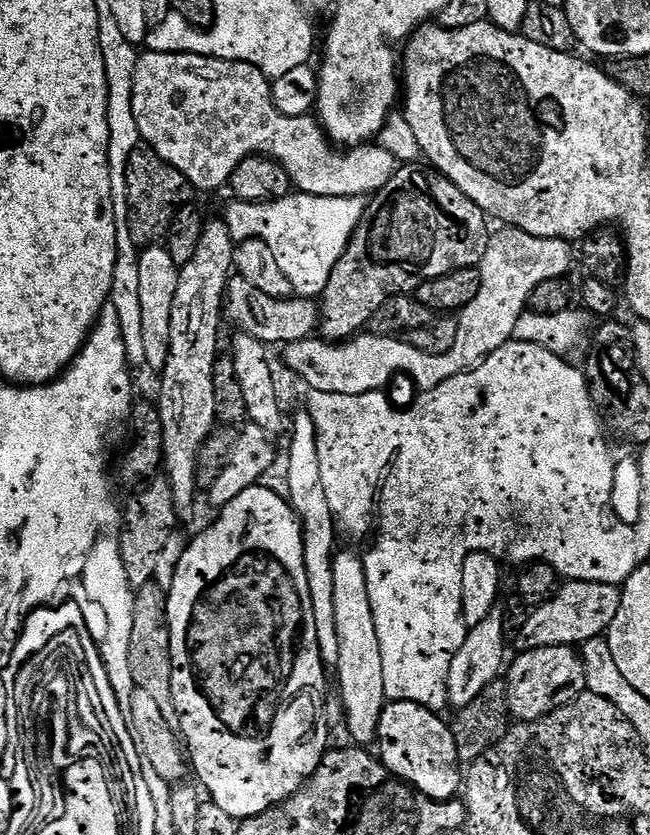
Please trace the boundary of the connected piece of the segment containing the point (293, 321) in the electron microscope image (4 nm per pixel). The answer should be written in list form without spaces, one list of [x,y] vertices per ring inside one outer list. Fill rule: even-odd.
[[[233,275],[227,285],[226,316],[240,324],[239,331],[253,336],[269,346],[287,346],[307,340],[317,331],[320,323],[320,309],[315,299],[276,299],[264,294],[257,287],[246,282],[240,275]]]

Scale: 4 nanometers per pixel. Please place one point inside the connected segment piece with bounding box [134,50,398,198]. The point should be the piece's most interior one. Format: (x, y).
(201, 115)

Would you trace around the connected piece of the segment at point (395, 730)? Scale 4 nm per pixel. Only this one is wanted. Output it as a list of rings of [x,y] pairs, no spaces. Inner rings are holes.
[[[393,700],[385,703],[380,715],[380,725],[376,731],[376,740],[380,744],[378,756],[385,767],[399,780],[411,785],[421,794],[432,800],[450,800],[461,791],[462,788],[462,765],[458,758],[458,750],[454,742],[454,734],[449,721],[443,715],[431,712],[421,704],[414,702],[402,702]]]

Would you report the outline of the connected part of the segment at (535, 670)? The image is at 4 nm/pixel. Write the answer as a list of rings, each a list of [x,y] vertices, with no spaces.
[[[566,644],[546,646],[538,650],[520,652],[517,657],[513,664],[511,661],[506,672],[508,711],[517,721],[540,720],[588,691],[584,662],[575,647]]]

